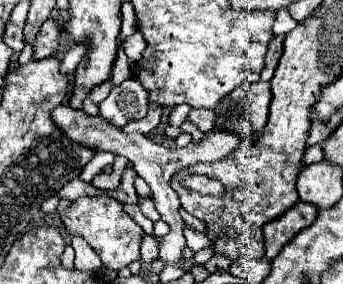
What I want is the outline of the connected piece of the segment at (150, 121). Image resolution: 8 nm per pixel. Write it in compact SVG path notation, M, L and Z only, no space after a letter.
M153 104L149 106L149 112L147 112L147 116L143 118L143 120L139 120L139 122L129 122L127 126L123 126L122 130L125 134L131 134L131 132L141 132L141 134L149 134L157 124L159 124L159 120L161 120L161 112L163 112L163 108L153 108Z

